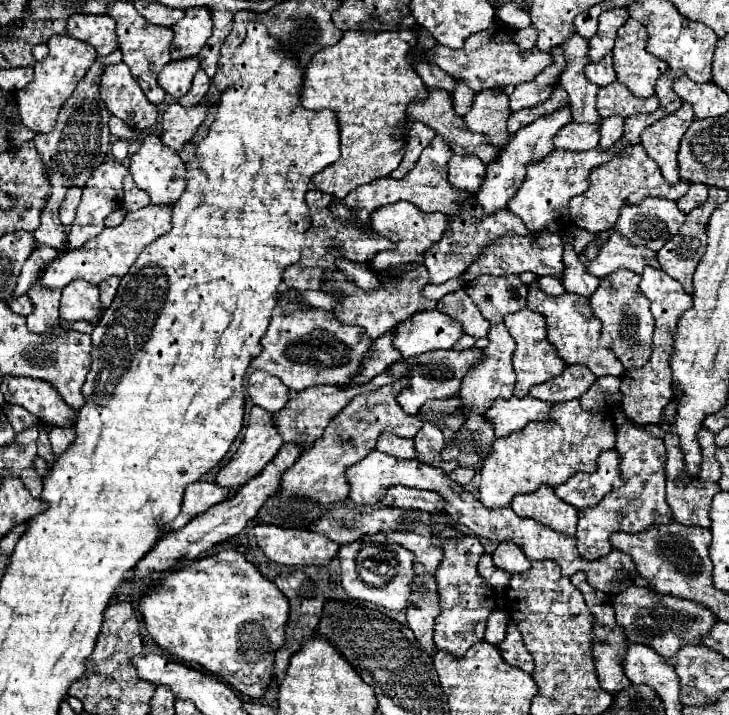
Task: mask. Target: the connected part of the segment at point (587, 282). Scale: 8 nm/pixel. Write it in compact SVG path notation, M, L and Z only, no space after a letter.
M564 246L564 278L562 278L562 284L568 292L572 294L578 294L578 296L584 296L584 298L590 298L594 294L594 290L598 288L600 284L600 278L588 274L582 264L578 262L576 254L572 252L572 246Z

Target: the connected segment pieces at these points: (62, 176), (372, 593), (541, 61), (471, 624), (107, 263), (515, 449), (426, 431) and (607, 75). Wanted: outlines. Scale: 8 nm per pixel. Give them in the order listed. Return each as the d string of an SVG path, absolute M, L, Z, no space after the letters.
M114 50L108 56L98 56L94 60L94 64L90 66L90 70L86 72L86 76L78 82L72 98L68 98L68 102L62 106L62 110L58 114L58 122L52 128L52 132L36 134L32 140L40 154L42 164L46 168L50 186L52 186L52 194L48 196L48 200L42 208L42 214L40 214L40 226L34 230L34 238L40 244L64 246L64 236L62 236L60 220L58 220L60 202L64 200L66 192L72 186L82 188L86 184L86 180L92 176L92 172L104 162L106 154L110 152L110 130L108 130L110 112L106 110L104 102L98 96L98 84L100 84L100 76L102 76L104 68L110 64L120 64L120 62L122 62L120 50Z
M384 532L366 534L364 538L340 546L342 588L354 600L372 602L390 610L404 610L410 598L410 584L416 578L414 554L400 544L390 544Z
M496 20L492 28L478 32L472 38L468 38L462 48L452 50L452 48L446 48L442 44L436 44L432 50L424 52L422 58L430 64L440 66L452 78L462 78L474 92L492 88L496 84L516 86L520 82L530 82L552 60L548 58L548 52L540 52L538 48L534 48L532 52L526 52L526 54L518 52L518 46L512 42L512 34L514 34L514 28L504 26L500 20Z
M464 532L462 540L434 540L444 550L444 560L436 572L440 614L434 624L436 650L444 650L454 658L462 658L470 646L484 640L486 620L496 608L496 590L486 584L478 572L478 560L484 554L480 540L474 534Z
M148 204L148 206L140 208L138 212L128 212L120 226L104 228L98 236L86 240L82 248L66 250L60 258L50 262L48 270L44 270L44 274L38 280L40 286L44 286L46 290L58 290L76 278L88 280L90 284L98 286L102 280L106 280L110 276L124 276L130 270L130 266L136 262L138 254L150 242L154 242L158 236L166 234L170 230L172 210L174 210L174 204L166 204L166 206L164 204Z
M578 400L560 402L552 408L552 422L530 422L524 430L516 430L504 438L496 438L492 444L490 456L484 460L480 470L480 502L488 506L490 510L506 508L510 506L512 498L516 494L534 492L542 482L548 486L558 486L566 482L576 472L594 472L596 470L596 458L602 450L610 450L616 442L616 428L614 428L614 416L612 414L586 414L586 410L580 410Z
M432 420L424 422L420 432L414 436L414 446L416 446L416 460L430 464L430 466L439 466L445 474L458 467L458 462L444 462L440 460L440 450L444 446L444 434L440 426Z
M608 54L608 58L602 58L602 62L596 62L596 64L588 64L584 68L586 72L586 78L598 86L608 86L616 80L616 72L612 68L612 54Z

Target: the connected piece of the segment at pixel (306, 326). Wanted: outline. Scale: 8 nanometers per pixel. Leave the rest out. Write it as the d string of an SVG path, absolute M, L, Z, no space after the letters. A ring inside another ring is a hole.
M314 308L290 316L274 312L268 330L262 336L262 352L250 362L250 366L278 376L292 390L304 390L320 384L348 386L352 376L360 372L362 360L370 348L372 338L366 330L342 324L334 312Z

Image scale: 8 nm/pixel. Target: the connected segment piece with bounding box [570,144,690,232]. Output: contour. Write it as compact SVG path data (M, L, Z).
M626 144L612 156L612 160L600 164L590 172L590 186L584 194L576 196L570 202L570 216L576 226L588 230L588 232L604 232L614 228L620 210L628 204L640 204L644 198L658 196L668 200L678 200L686 194L690 182L678 180L676 184L668 184L662 176L660 168L652 158L648 158L642 144Z

